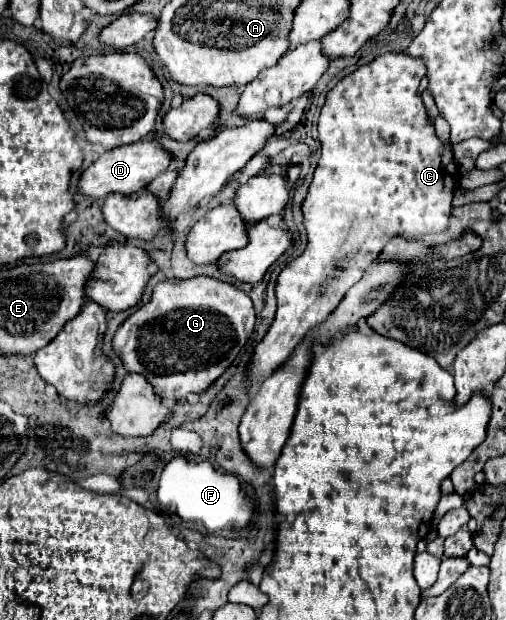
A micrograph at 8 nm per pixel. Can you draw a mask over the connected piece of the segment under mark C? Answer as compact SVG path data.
M386 53L344 77L328 93L318 119L322 157L302 205L308 247L298 259L290 261L278 277L276 319L264 341L256 345L248 367L250 383L266 379L292 355L304 335L312 327L318 327L342 301L346 291L360 281L366 267L382 253L384 245L394 235L400 233L404 237L418 237L446 231L460 169L454 163L452 145L438 141L434 127L428 123L424 103L418 97L418 85L424 75L424 61L408 57L406 53Z

